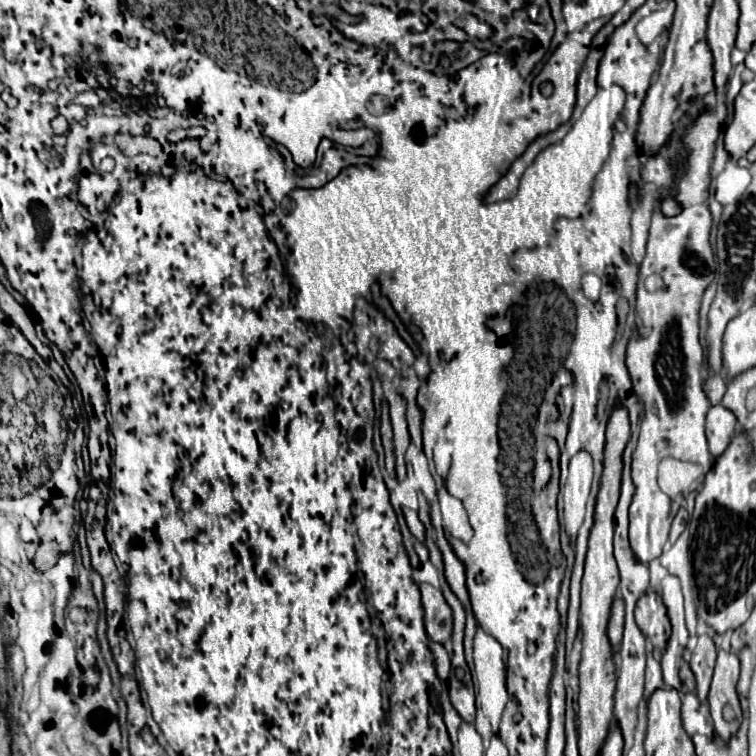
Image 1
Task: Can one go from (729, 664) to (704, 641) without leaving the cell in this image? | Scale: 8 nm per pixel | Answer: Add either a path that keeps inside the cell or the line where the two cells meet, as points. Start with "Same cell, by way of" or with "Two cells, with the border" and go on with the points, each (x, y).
Two cells, with the border (706, 702), (708, 688), (711, 684), (711, 679), (713, 676), (713, 671), (715, 668), (717, 658), (717, 651), (719, 647)

